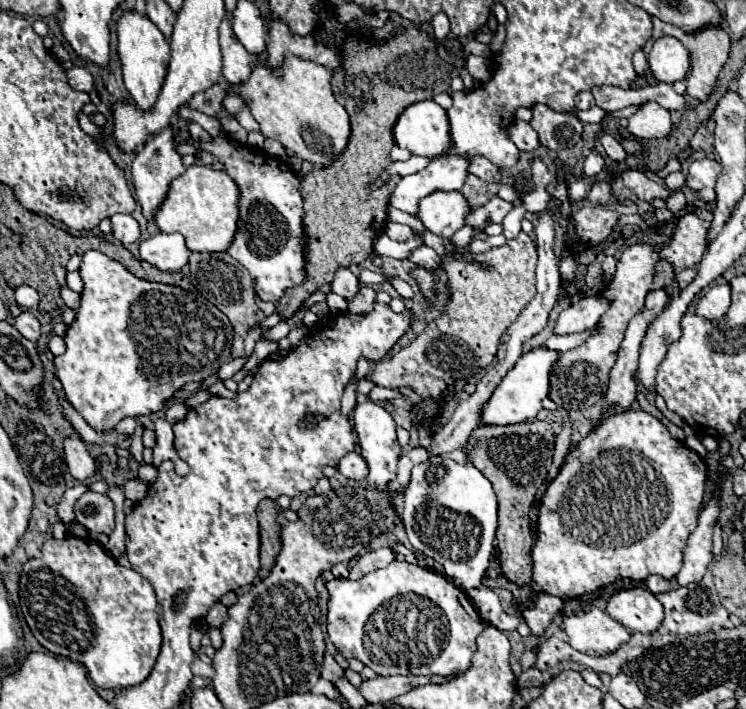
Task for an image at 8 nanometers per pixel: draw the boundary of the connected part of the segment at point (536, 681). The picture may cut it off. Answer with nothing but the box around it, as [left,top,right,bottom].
[518,667,544,687]

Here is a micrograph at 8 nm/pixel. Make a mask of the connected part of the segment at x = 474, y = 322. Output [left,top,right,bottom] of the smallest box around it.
[372,223,536,399]

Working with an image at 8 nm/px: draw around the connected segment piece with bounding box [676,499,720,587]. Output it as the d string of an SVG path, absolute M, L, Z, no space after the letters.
M710 499L698 519L698 527L688 539L688 545L684 549L684 563L680 573L676 575L678 585L686 587L692 583L698 583L702 575L706 573L708 563L714 559L712 555L712 529L714 521L720 515L720 503Z

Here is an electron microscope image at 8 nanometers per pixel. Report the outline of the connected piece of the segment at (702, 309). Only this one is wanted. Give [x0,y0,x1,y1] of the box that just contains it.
[696,283,730,321]

